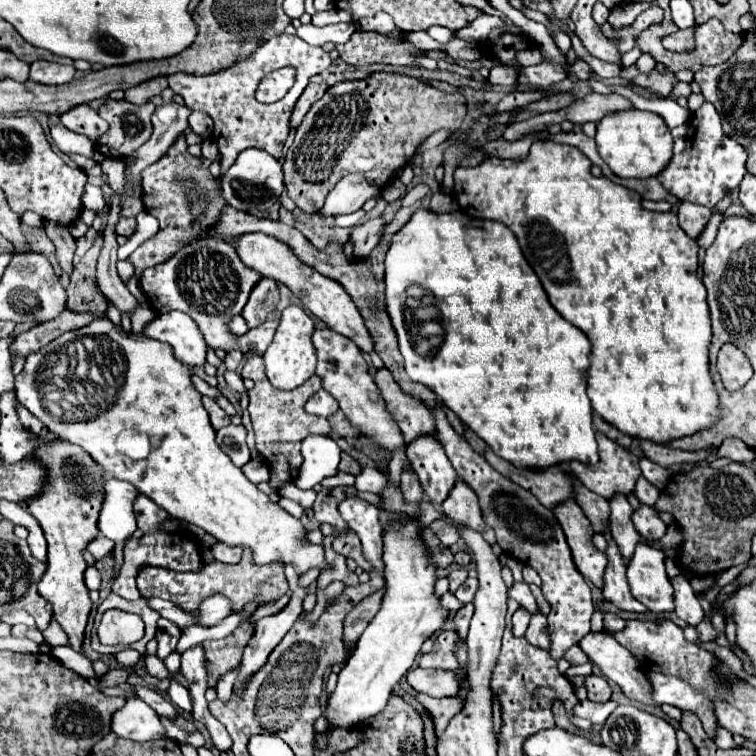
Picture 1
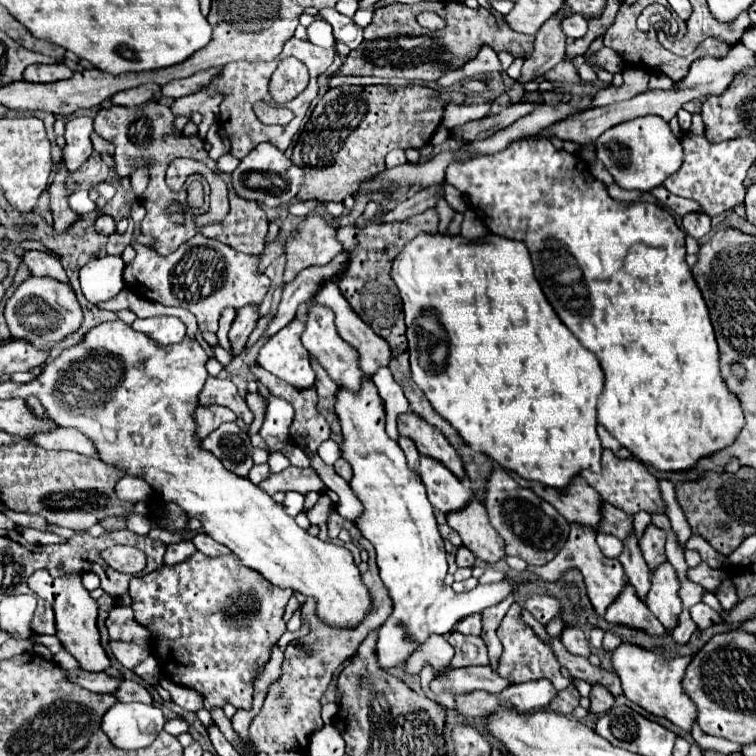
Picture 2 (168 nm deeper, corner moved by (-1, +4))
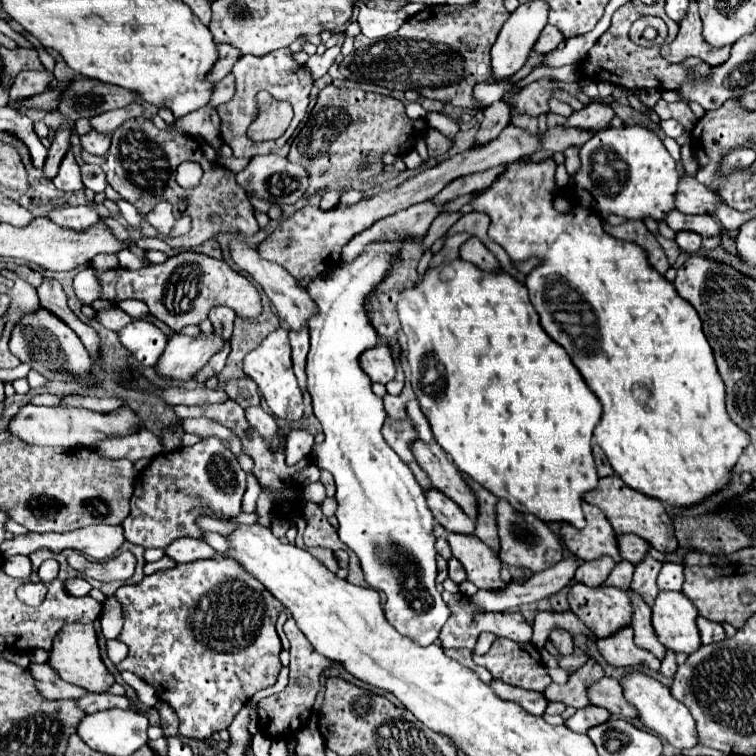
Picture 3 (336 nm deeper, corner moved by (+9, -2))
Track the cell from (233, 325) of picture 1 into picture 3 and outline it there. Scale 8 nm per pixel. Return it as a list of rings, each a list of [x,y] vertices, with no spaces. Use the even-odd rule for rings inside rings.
[[[212,307],[212,311],[208,313],[208,319],[212,321],[212,325],[216,327],[218,333],[222,333],[226,339],[232,335],[232,323],[234,323],[236,313],[230,307]]]

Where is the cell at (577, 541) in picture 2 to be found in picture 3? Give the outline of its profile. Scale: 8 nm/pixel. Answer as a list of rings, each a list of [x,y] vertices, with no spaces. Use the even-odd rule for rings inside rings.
[[[582,583],[572,585],[568,603],[598,639],[610,637],[632,623],[632,601],[626,591],[616,587],[586,587]]]

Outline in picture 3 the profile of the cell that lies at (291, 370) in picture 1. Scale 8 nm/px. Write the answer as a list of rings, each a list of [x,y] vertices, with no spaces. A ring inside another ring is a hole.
[[[278,329],[270,333],[254,351],[250,351],[244,357],[244,373],[258,385],[264,401],[268,403],[270,411],[288,421],[300,421],[304,415],[304,403],[302,403],[302,391],[296,383],[296,375],[292,371],[292,359],[290,359],[290,343],[288,343],[288,331]]]

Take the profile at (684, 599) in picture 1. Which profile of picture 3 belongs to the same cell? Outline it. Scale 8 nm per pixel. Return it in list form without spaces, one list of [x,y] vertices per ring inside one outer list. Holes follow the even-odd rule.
[[[698,617],[698,627],[700,627],[700,635],[702,635],[704,645],[718,643],[718,641],[726,639],[726,633],[724,633],[720,623],[712,623],[712,621],[704,619],[704,617]]]

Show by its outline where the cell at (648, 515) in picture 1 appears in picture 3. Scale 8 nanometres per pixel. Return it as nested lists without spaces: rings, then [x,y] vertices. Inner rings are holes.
[[[646,557],[640,565],[636,565],[634,579],[632,579],[632,585],[630,585],[630,589],[636,591],[650,607],[654,605],[654,599],[656,599],[656,595],[658,595],[656,577],[658,577],[660,567],[662,567],[660,561]]]

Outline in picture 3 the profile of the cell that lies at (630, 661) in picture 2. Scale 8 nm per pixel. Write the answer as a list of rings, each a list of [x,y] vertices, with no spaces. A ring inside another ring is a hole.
[[[634,671],[634,673],[630,673],[630,675],[626,675],[622,679],[622,687],[624,687],[624,697],[638,709],[640,721],[650,731],[654,731],[656,735],[660,735],[662,739],[666,739],[670,745],[674,745],[678,749],[684,749],[684,747],[690,749],[690,747],[696,747],[700,743],[694,717],[690,715],[686,705],[682,705],[680,701],[676,701],[670,695],[670,689],[666,685],[658,683],[656,679],[648,677],[648,675],[640,673],[640,671]]]

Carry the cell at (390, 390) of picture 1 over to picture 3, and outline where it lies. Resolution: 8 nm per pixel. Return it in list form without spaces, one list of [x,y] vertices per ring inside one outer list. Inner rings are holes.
[[[416,441],[412,445],[412,451],[416,455],[418,465],[430,475],[432,485],[438,491],[442,491],[446,497],[450,497],[456,505],[460,505],[460,509],[472,521],[476,521],[476,517],[478,517],[476,495],[472,493],[466,479],[456,471],[456,467],[452,467],[452,463],[444,455],[444,451],[440,451],[440,447],[430,447],[424,441]]]

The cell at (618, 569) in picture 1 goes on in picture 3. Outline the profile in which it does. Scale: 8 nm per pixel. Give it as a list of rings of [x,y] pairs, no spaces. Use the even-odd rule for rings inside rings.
[[[624,627],[624,631],[618,631],[616,635],[612,635],[612,639],[598,639],[596,645],[598,645],[600,655],[612,667],[644,665],[652,671],[660,669],[660,661],[652,653],[636,647],[634,633],[630,627]]]

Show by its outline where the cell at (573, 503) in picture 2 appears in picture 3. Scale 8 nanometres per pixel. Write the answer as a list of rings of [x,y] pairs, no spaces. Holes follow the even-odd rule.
[[[582,503],[582,509],[586,515],[586,527],[576,529],[572,525],[562,523],[560,537],[564,545],[580,561],[594,561],[594,559],[600,559],[602,555],[608,555],[616,563],[620,563],[622,557],[618,551],[616,533],[608,523],[606,515],[598,507],[592,507],[590,503]]]

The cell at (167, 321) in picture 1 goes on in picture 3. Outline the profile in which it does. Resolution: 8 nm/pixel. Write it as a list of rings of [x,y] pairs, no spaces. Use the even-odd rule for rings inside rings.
[[[132,321],[116,331],[120,343],[136,357],[138,363],[154,367],[168,343],[168,337],[150,321]]]

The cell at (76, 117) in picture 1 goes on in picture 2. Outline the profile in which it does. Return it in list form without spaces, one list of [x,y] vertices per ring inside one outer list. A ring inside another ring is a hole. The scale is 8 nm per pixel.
[[[72,117],[66,123],[64,159],[70,171],[76,171],[92,155],[92,141],[90,141],[92,133],[94,133],[92,117]]]

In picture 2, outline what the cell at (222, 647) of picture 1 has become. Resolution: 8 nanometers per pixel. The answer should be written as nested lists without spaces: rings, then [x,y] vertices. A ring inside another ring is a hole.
[[[194,553],[190,559],[178,565],[162,565],[148,575],[134,577],[130,581],[132,609],[138,623],[154,629],[152,649],[158,657],[160,669],[172,677],[174,683],[196,689],[204,695],[204,707],[222,707],[226,701],[234,707],[250,709],[252,705],[252,681],[260,667],[270,657],[270,647],[286,631],[282,619],[284,607],[292,595],[292,589],[282,589],[266,581],[260,573],[244,567],[234,553],[226,557],[206,557]]]

